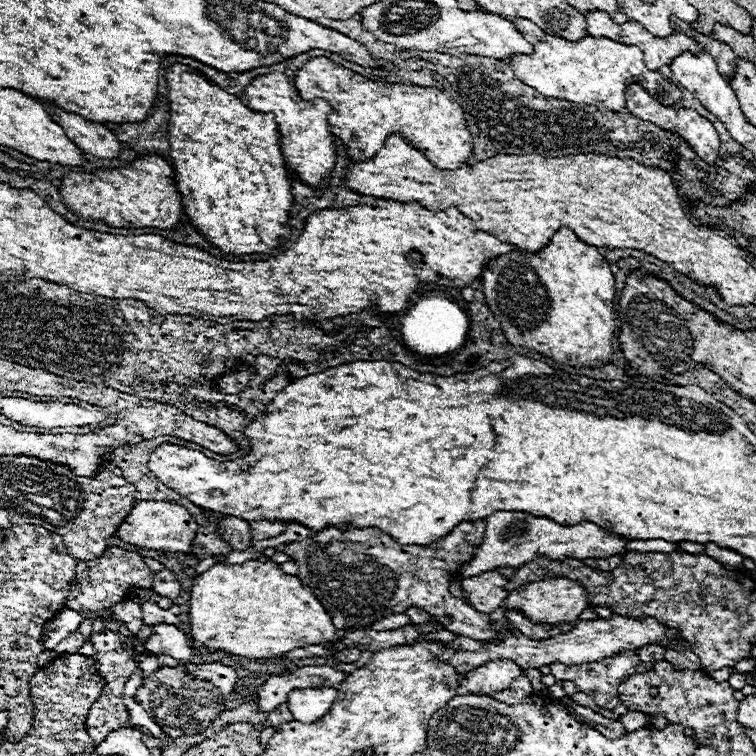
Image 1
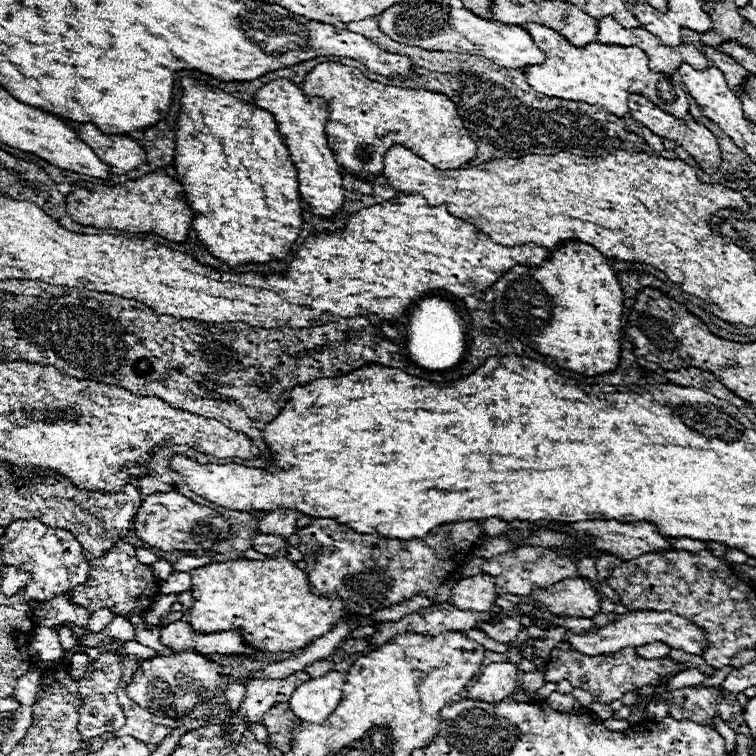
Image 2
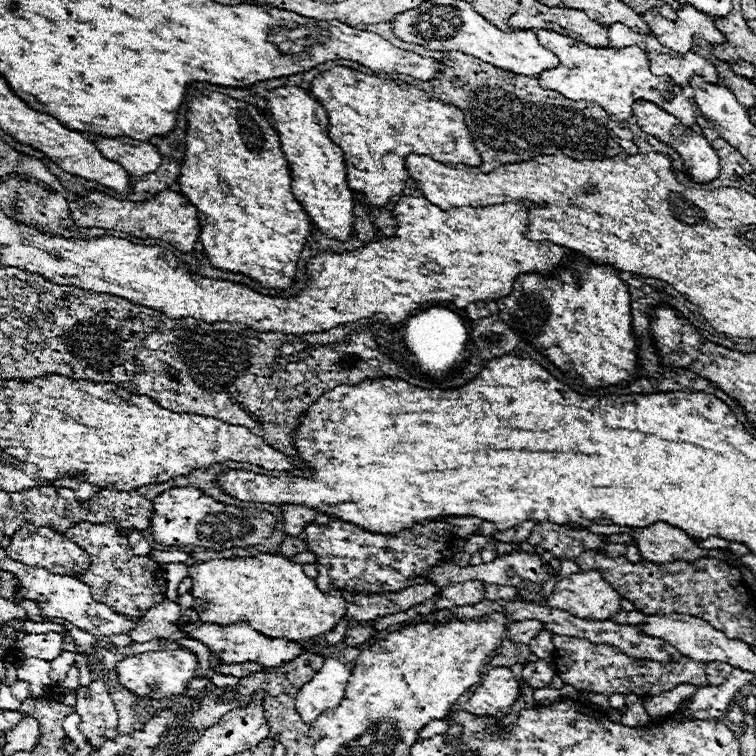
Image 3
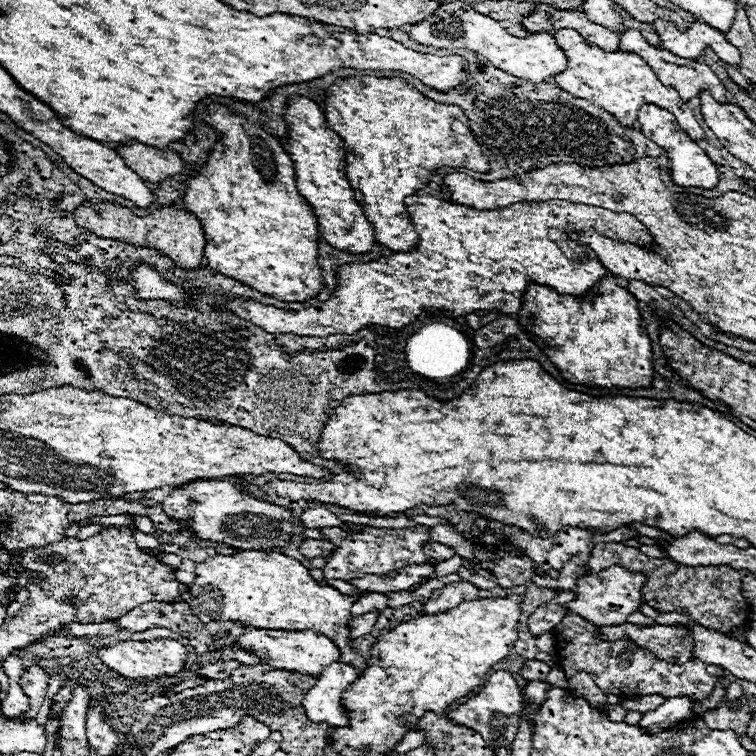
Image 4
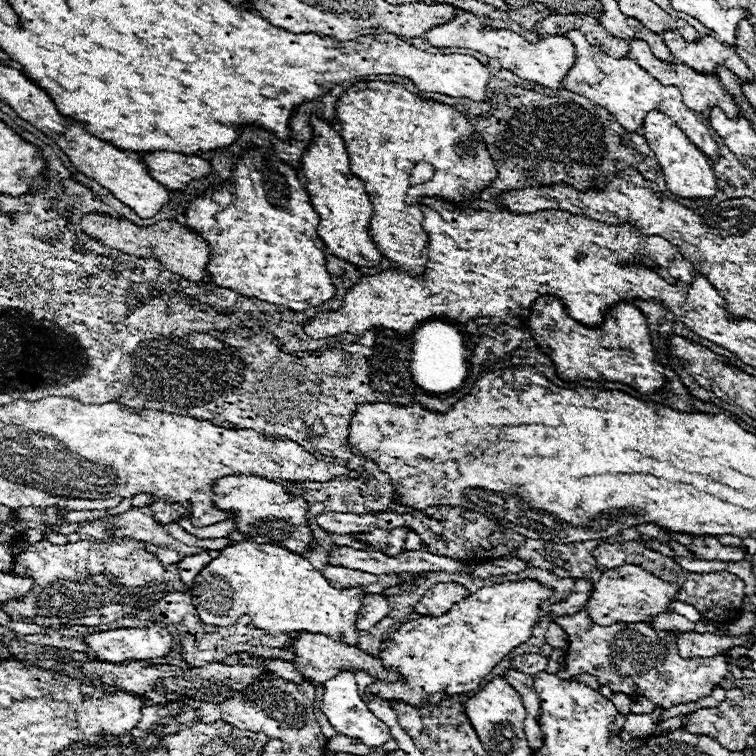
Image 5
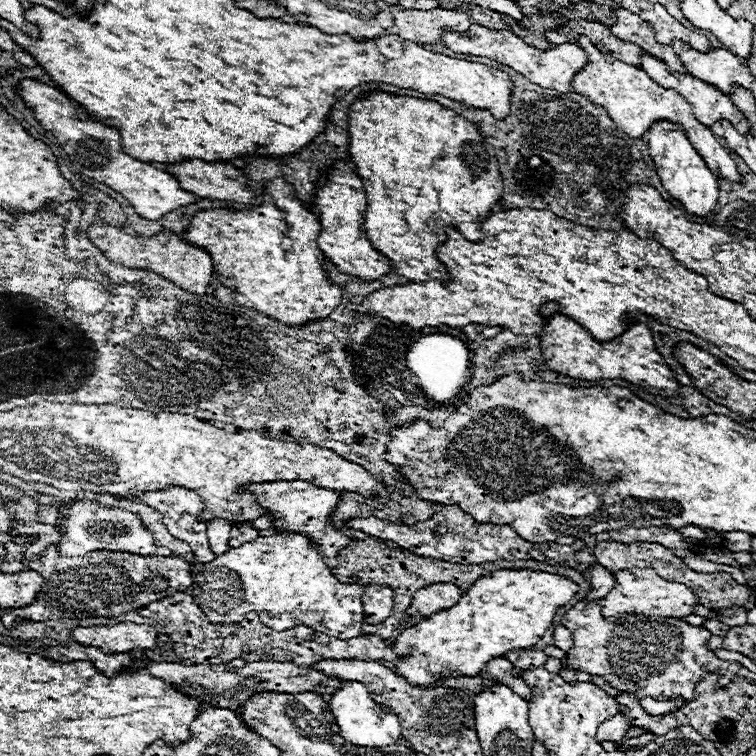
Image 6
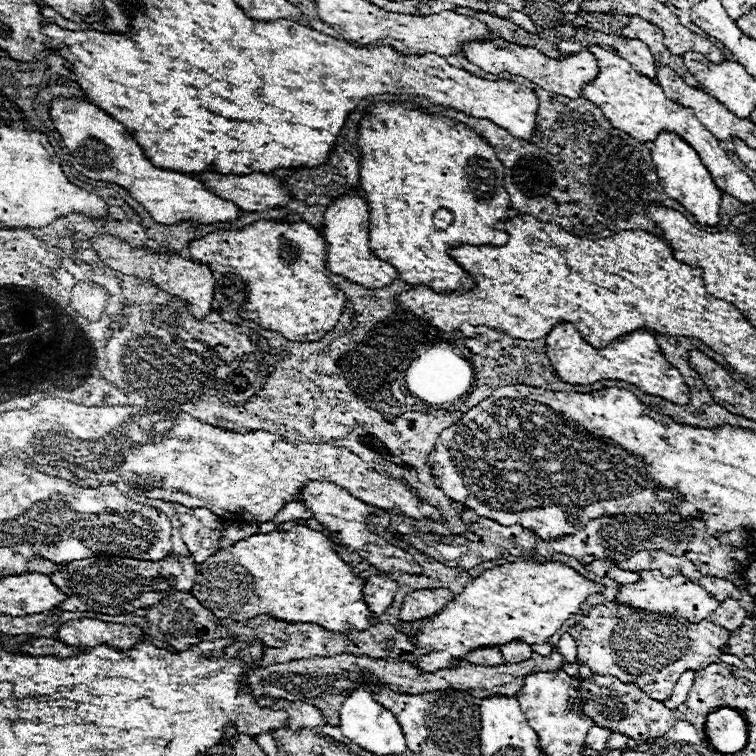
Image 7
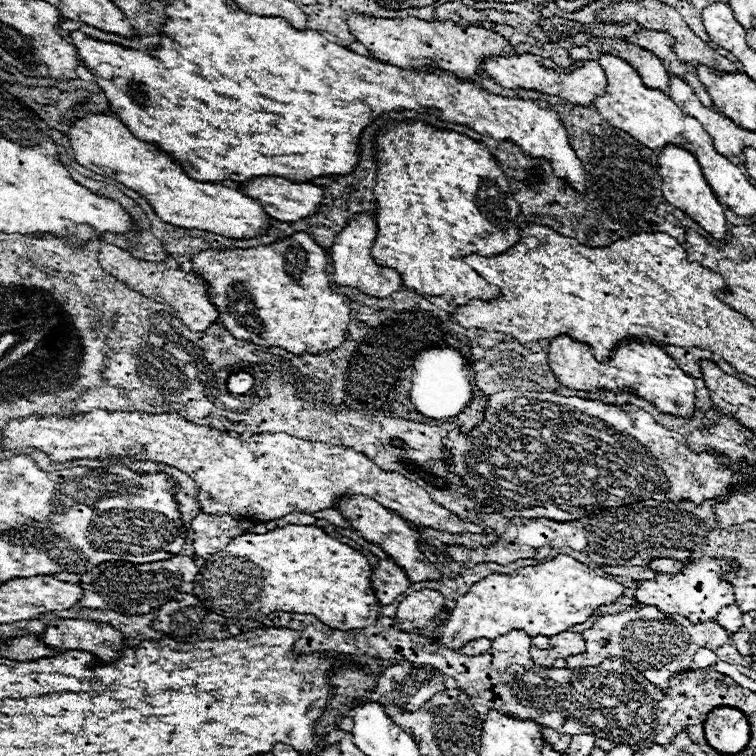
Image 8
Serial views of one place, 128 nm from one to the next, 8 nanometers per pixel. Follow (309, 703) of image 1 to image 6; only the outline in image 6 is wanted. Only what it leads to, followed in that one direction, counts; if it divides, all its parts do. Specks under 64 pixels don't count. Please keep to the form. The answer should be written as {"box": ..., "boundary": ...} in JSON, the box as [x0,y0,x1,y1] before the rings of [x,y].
{"box":[330,682,402,748],"boundary":[[[346,682],[332,696],[330,708],[332,708],[332,716],[336,718],[336,722],[340,726],[340,736],[356,746],[382,748],[382,746],[392,746],[392,744],[396,744],[398,738],[402,738],[398,716],[384,712],[382,706],[370,698],[370,694],[362,682]]]}

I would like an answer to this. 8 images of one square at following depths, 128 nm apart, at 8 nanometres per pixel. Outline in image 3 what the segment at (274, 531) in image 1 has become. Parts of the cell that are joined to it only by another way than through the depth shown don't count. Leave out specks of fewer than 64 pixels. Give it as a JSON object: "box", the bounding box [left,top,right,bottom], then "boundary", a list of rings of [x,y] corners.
{"box":[284,506,316,536],"boundary":[[[284,506],[284,532],[288,536],[298,536],[308,524],[314,522],[316,510],[302,506]]]}

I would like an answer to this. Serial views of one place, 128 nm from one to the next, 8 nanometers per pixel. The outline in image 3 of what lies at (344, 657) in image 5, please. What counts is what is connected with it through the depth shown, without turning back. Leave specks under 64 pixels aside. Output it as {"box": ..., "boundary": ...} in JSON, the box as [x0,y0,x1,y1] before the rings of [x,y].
{"box":[180,622,304,668],"boundary":[[[238,622],[238,624],[230,624],[230,626],[218,626],[218,624],[186,624],[180,626],[184,632],[190,634],[190,638],[200,640],[202,644],[210,646],[210,650],[214,654],[220,654],[224,664],[242,664],[242,662],[256,662],[264,668],[280,668],[288,662],[292,662],[296,656],[300,656],[304,652],[304,642],[292,642],[292,640],[274,640],[268,636],[262,636],[260,632],[256,632],[252,626],[248,626],[246,622]]]}

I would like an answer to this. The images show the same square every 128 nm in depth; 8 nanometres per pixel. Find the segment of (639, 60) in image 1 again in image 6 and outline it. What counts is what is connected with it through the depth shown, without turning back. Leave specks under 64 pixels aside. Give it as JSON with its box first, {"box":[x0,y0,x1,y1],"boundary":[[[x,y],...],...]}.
{"box":[572,36,744,182],"boundary":[[[580,36],[576,44],[590,56],[590,60],[588,60],[586,68],[582,72],[578,72],[578,78],[572,80],[572,90],[576,94],[590,98],[594,104],[602,106],[622,132],[626,132],[632,138],[640,138],[642,134],[646,134],[650,130],[650,126],[654,122],[672,120],[672,124],[682,126],[682,130],[686,132],[686,138],[694,144],[694,148],[698,148],[698,154],[706,160],[706,164],[710,164],[710,170],[718,178],[732,180],[732,182],[744,182],[734,160],[720,146],[720,142],[712,134],[712,130],[696,120],[690,104],[686,100],[682,100],[682,96],[678,96],[674,90],[666,90],[666,88],[658,86],[642,68],[624,64],[624,62],[612,58],[610,54],[600,52],[586,36]]]}

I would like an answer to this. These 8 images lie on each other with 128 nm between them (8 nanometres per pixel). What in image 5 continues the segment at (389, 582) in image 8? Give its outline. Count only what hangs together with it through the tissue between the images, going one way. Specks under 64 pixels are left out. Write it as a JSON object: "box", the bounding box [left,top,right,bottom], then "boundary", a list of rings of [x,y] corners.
{"box":[356,594,390,630],"boundary":[[[366,594],[362,598],[362,608],[360,608],[358,618],[356,618],[356,628],[358,630],[368,630],[376,622],[386,618],[388,612],[390,612],[390,606],[388,606],[386,596],[382,596],[382,594]]]}

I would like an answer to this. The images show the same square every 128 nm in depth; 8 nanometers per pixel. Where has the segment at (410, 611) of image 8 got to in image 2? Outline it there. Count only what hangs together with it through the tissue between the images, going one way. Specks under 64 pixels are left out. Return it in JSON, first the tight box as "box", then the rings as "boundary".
{"box":[450,576,496,612],"boundary":[[[470,576],[460,580],[454,588],[452,588],[452,596],[450,596],[450,604],[456,606],[458,610],[476,610],[476,612],[488,612],[490,608],[494,608],[494,600],[496,600],[496,588],[494,588],[494,580],[492,576]]]}

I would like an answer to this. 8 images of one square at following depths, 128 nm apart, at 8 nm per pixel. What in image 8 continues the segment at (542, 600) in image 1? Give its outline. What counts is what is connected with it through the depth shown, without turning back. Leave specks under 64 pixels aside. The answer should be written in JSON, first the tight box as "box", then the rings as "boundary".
{"box":[636,558,738,624],"boundary":[[[702,558],[684,566],[676,574],[658,574],[654,580],[640,582],[636,598],[640,604],[656,606],[660,612],[686,616],[694,624],[714,620],[722,608],[736,604],[732,584],[722,580],[722,572],[728,572],[736,566],[738,562],[732,562],[728,558]]]}

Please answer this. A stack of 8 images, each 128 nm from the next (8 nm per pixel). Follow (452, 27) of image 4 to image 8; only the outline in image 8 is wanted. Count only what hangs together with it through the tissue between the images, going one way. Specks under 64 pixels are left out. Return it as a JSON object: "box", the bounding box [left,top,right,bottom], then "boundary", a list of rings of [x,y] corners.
{"box":[484,54,606,106],"boundary":[[[514,54],[510,58],[488,58],[484,62],[484,70],[488,72],[488,76],[504,86],[504,88],[524,88],[524,90],[536,90],[542,94],[552,94],[558,96],[570,104],[578,104],[578,106],[592,106],[594,98],[604,96],[606,94],[606,74],[602,70],[602,66],[598,66],[598,62],[588,60],[588,62],[576,62],[572,68],[562,68],[558,64],[554,64],[548,58],[540,58],[540,56],[532,56],[532,54]]]}

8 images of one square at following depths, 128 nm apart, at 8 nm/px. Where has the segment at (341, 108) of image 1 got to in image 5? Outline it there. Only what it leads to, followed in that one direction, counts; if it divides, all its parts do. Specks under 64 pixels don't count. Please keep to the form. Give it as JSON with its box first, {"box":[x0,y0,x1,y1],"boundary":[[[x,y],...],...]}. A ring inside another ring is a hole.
{"box":[336,82,496,276],"boundary":[[[358,82],[348,88],[336,104],[336,118],[342,126],[342,138],[350,156],[350,170],[364,182],[366,192],[370,196],[374,214],[370,220],[370,234],[374,238],[376,248],[392,262],[396,262],[398,270],[408,276],[420,276],[426,272],[428,262],[428,234],[422,228],[422,198],[440,198],[446,202],[460,202],[462,190],[478,194],[484,190],[496,176],[496,166],[488,148],[482,140],[482,134],[466,120],[466,116],[458,114],[448,104],[438,104],[434,100],[424,100],[400,84],[394,82]],[[418,162],[428,162],[434,166],[434,178],[424,184],[412,186],[408,182],[410,170]]]}

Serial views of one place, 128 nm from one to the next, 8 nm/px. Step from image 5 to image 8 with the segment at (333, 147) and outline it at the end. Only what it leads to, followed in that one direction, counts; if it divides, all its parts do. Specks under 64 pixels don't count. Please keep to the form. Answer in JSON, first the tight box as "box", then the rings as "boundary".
{"box":[330,214,404,298],"boundary":[[[360,214],[356,216],[334,240],[332,248],[330,248],[330,258],[332,258],[332,266],[334,266],[334,274],[332,274],[332,280],[338,284],[338,286],[352,286],[352,288],[358,288],[360,292],[368,294],[368,296],[374,296],[374,298],[386,298],[388,294],[392,292],[398,292],[404,284],[402,284],[402,278],[396,270],[392,268],[382,268],[378,266],[372,256],[370,256],[370,248],[376,240],[376,234],[378,234],[378,226],[374,222],[372,216],[366,216],[366,214]]]}

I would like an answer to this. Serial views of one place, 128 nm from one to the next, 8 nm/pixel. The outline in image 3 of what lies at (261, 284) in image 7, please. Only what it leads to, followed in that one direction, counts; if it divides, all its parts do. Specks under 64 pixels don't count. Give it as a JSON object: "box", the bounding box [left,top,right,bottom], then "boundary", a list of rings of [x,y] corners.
{"box":[178,94,312,290],"boundary":[[[224,94],[192,98],[186,118],[186,162],[178,186],[180,194],[200,212],[200,242],[206,258],[214,268],[244,274],[264,288],[290,290],[296,282],[298,260],[310,234],[312,220],[292,194],[292,176],[284,152],[280,150],[276,130],[258,108]]]}

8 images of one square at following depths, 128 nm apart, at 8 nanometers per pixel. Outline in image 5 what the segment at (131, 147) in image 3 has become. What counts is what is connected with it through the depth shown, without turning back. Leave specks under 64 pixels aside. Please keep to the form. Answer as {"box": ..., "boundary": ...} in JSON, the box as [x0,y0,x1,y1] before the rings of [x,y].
{"box":[144,152,212,190],"boundary":[[[176,152],[144,154],[144,164],[150,168],[150,174],[170,190],[186,190],[190,182],[208,178],[212,172],[208,160]]]}

